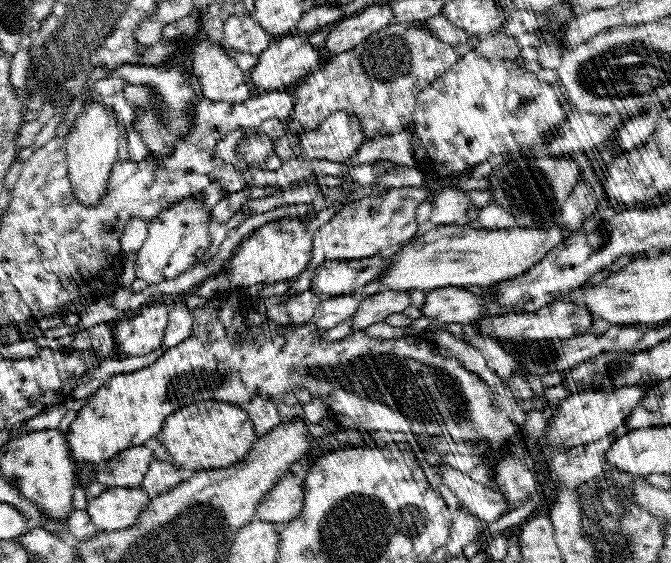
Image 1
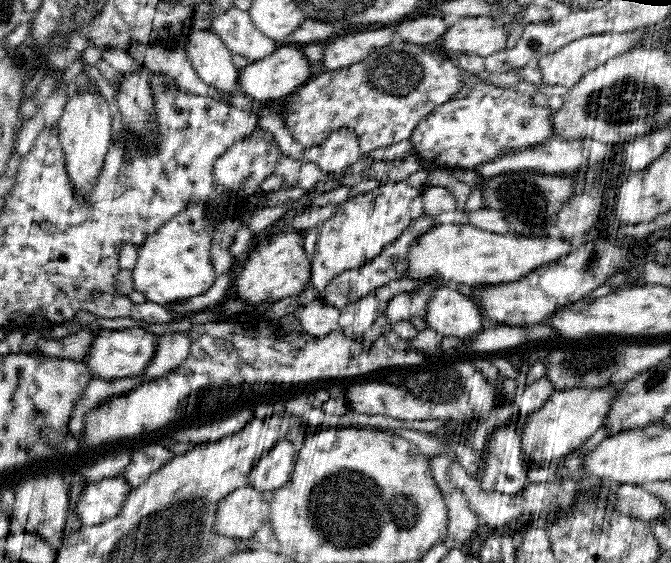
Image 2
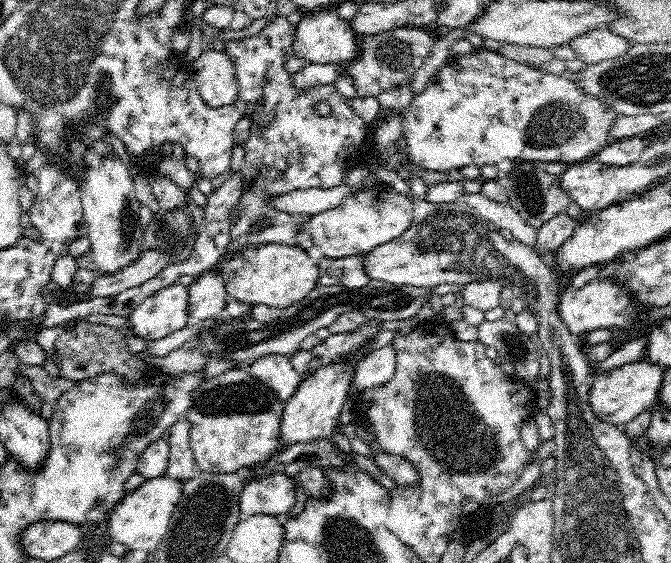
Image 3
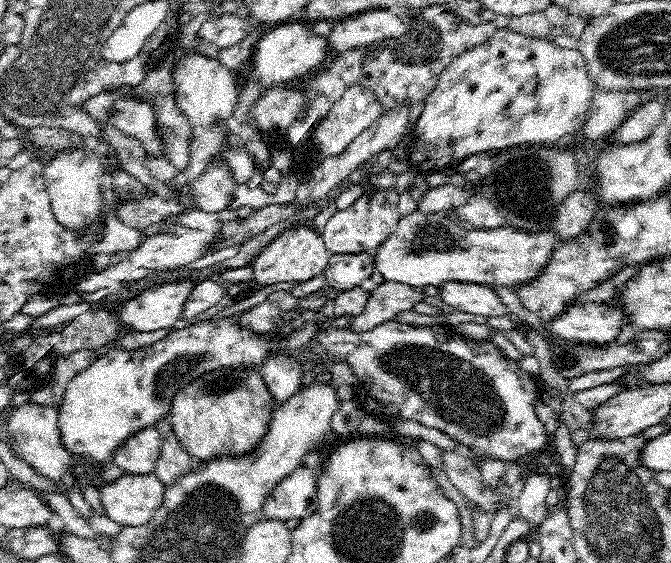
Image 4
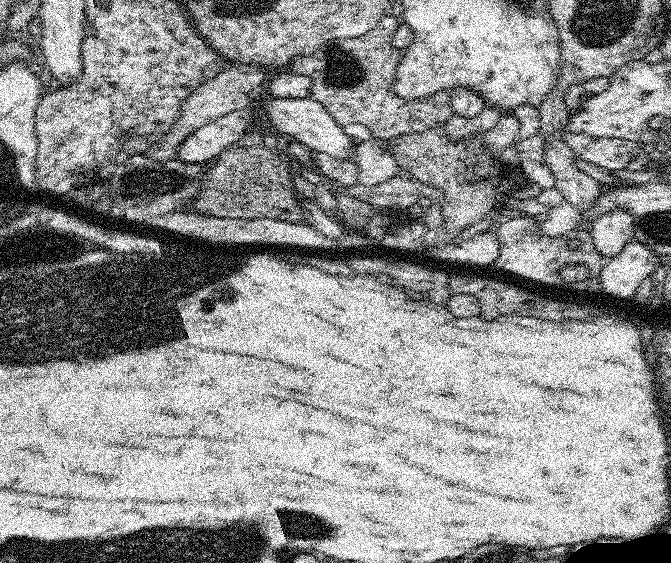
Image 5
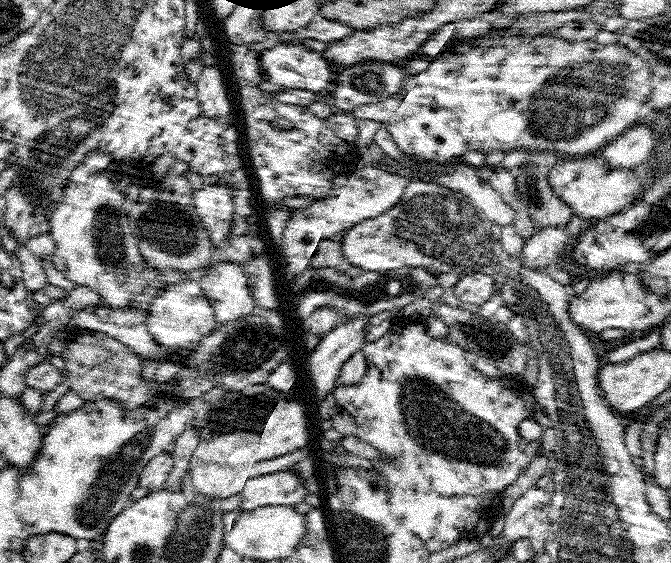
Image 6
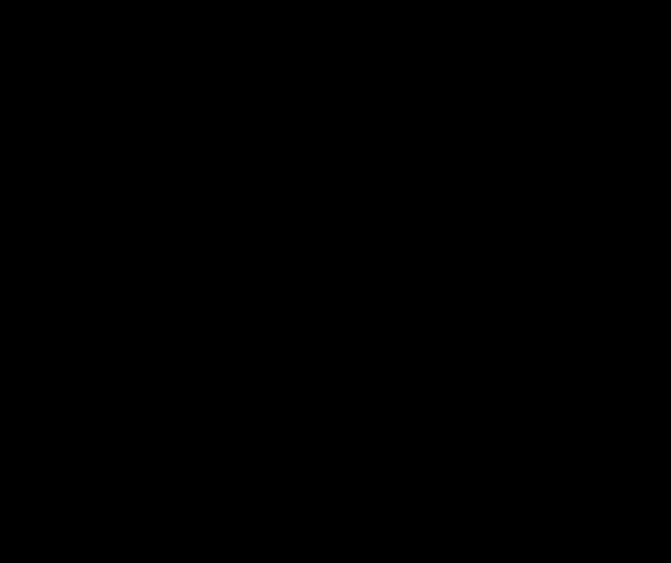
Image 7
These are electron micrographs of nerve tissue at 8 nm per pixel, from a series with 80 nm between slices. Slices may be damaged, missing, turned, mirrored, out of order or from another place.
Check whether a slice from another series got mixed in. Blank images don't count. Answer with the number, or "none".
5

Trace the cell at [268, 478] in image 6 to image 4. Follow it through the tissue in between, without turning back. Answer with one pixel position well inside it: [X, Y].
[296, 498]

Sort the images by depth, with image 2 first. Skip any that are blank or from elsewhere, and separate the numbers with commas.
2, 1, 4, 3, 6

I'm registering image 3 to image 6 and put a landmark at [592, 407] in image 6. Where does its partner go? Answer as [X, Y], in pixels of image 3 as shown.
[593, 412]

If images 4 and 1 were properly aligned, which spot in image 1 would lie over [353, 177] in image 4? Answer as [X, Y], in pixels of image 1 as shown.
[352, 181]

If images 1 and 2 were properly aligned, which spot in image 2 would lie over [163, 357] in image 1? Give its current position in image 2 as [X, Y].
[161, 376]

